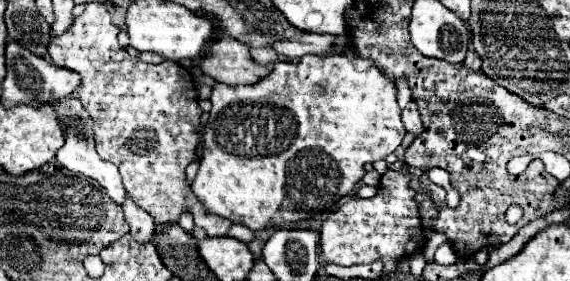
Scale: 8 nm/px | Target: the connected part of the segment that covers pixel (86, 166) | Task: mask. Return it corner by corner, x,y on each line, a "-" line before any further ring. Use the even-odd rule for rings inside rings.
67,98
67,102
55,102
53,108
55,108
55,112
57,112
59,122
61,122
63,128
65,128
65,146
57,152
57,156
55,156
57,162
59,162
61,166
65,166
67,170
75,172
75,174
83,174
83,176
87,176
87,178
97,180
97,182
107,190
109,198
111,198
115,204
123,206
123,202
127,200
127,192
125,192
125,188
123,188
121,174
119,174
119,170
117,170
115,164
109,164
109,162
105,162
105,160
99,158
99,154
97,154
97,150
95,150
93,126
91,126
91,118
89,118
87,110
83,110
83,106
81,106
81,102
79,102
77,98

